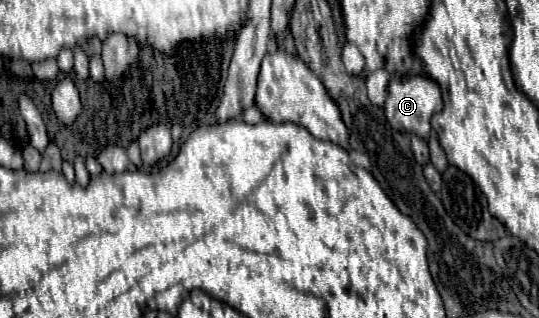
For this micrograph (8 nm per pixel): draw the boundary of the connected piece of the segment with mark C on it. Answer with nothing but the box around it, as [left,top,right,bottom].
[383,75,443,141]

